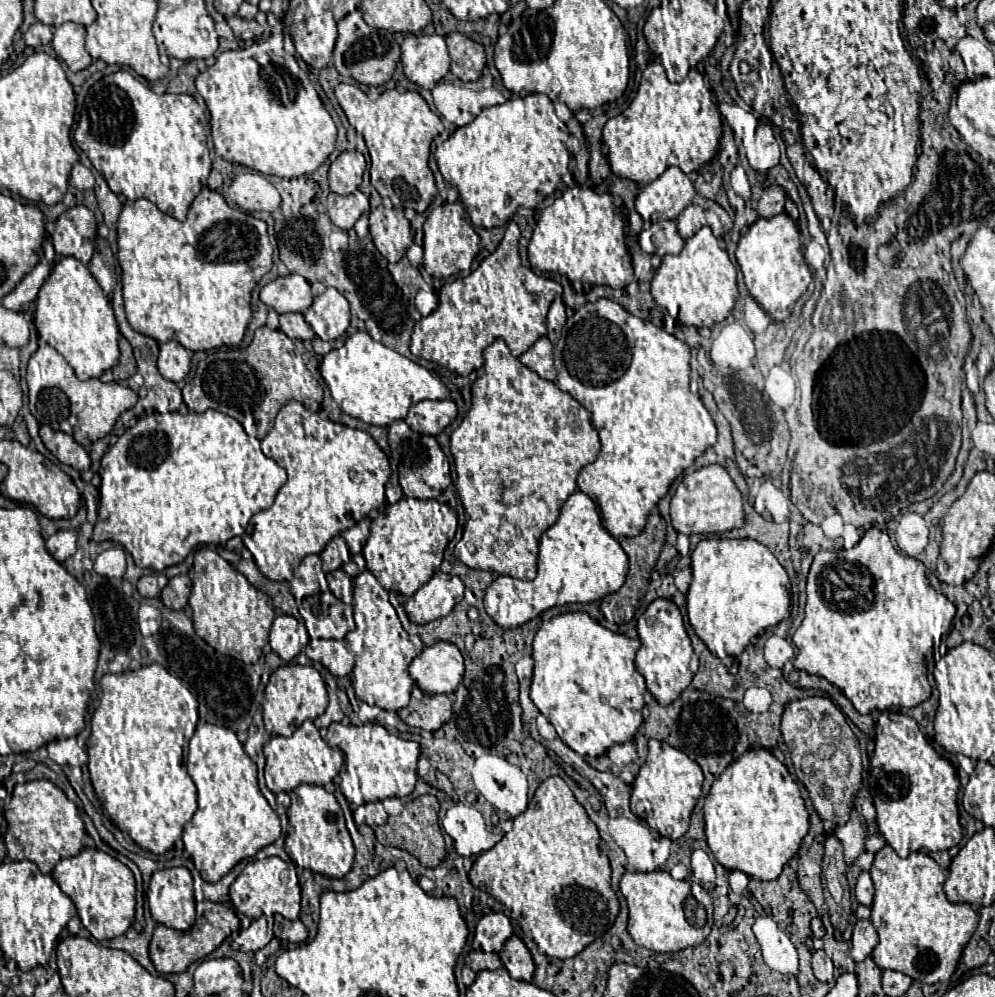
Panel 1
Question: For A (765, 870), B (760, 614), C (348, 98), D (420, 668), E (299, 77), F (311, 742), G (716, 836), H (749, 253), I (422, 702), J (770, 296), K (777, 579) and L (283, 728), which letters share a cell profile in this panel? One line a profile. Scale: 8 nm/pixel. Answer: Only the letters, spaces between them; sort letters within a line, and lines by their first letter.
A G
B K
C
D
E
F
H J
I
L

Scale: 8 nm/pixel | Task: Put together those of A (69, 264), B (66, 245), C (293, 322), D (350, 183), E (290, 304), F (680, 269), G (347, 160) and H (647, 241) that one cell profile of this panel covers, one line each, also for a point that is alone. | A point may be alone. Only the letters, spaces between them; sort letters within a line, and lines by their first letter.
A
B
C
D G
E
F
H

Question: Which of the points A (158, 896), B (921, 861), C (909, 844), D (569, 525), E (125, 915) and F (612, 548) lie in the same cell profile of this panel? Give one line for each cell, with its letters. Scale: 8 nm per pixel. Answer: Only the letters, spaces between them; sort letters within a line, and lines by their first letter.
A
B
C
D F
E

